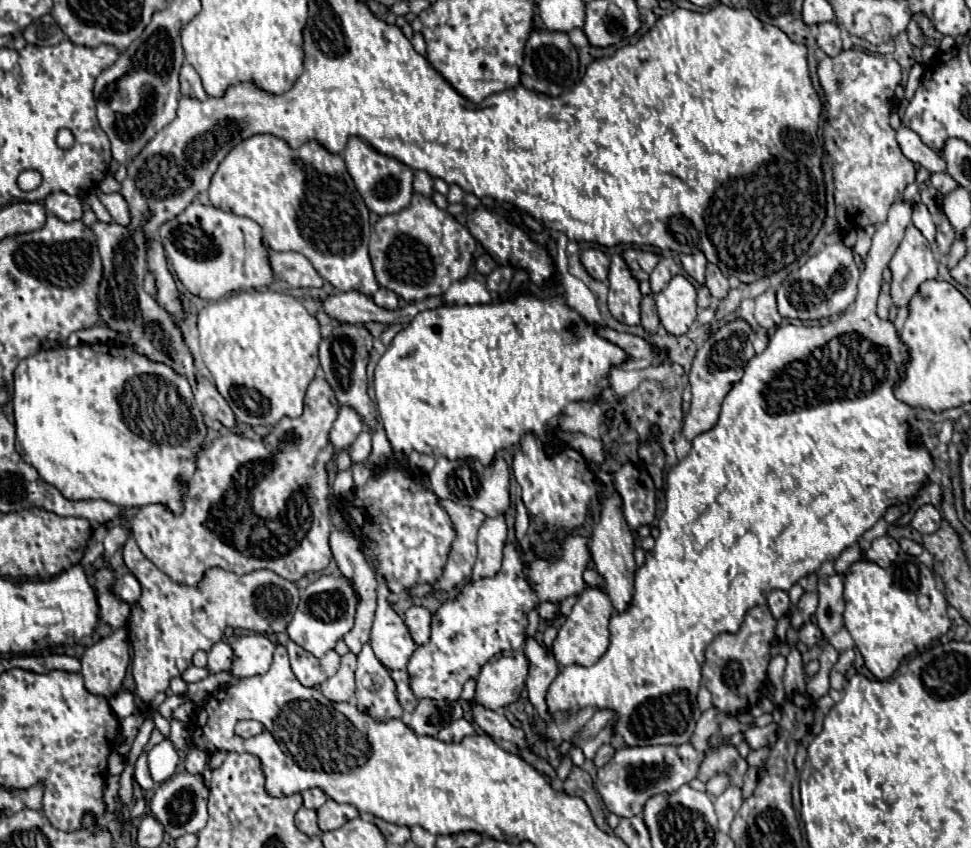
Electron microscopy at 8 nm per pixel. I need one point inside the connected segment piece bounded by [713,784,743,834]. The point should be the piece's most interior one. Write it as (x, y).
(727, 804)

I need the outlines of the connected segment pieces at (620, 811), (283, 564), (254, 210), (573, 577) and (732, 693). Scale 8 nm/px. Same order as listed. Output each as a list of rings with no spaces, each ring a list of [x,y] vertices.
[[[691,744],[683,746],[643,746],[643,748],[619,748],[609,764],[599,768],[595,788],[603,798],[609,812],[617,816],[637,816],[643,812],[643,804],[657,794],[677,792],[683,784],[689,784],[699,776],[705,752],[697,752]]]
[[[315,378],[307,390],[305,410],[299,418],[283,418],[259,440],[233,432],[219,436],[197,454],[197,472],[187,484],[185,512],[181,516],[167,512],[161,504],[139,508],[131,530],[141,552],[175,582],[189,586],[197,584],[203,572],[211,566],[219,566],[235,574],[267,568],[291,582],[305,578],[309,572],[321,572],[327,568],[333,558],[329,548],[331,486],[327,464],[335,458],[335,448],[329,442],[329,430],[337,414],[339,402],[335,400],[333,388],[325,378]]]
[[[255,134],[239,142],[223,158],[217,172],[211,178],[209,200],[219,210],[229,210],[239,216],[255,220],[263,230],[263,246],[271,250],[293,250],[303,254],[323,280],[329,280],[337,290],[357,290],[365,296],[373,296],[379,284],[369,260],[369,210],[359,196],[345,160],[339,154],[327,152],[317,142],[307,142],[293,150],[283,140],[271,134]]]
[[[567,536],[557,558],[541,558],[535,546],[531,546],[531,570],[525,570],[521,554],[505,552],[503,566],[493,578],[465,584],[455,600],[443,602],[433,614],[431,638],[427,644],[417,646],[407,666],[413,694],[419,700],[459,700],[463,684],[469,678],[477,678],[491,656],[523,648],[527,614],[535,606],[543,602],[561,604],[565,598],[585,592],[587,582],[583,580],[583,572],[589,562],[591,550],[587,536]]]
[[[767,604],[755,606],[747,612],[747,618],[737,634],[719,634],[705,650],[707,662],[703,664],[703,684],[713,696],[713,706],[721,712],[735,716],[749,710],[749,706],[759,700],[759,692],[767,682],[767,666],[771,660],[769,648],[777,638],[775,626],[777,620],[771,616]]]

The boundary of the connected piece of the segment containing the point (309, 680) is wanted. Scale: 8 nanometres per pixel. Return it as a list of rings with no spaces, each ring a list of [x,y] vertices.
[[[291,640],[285,644],[285,648],[289,652],[291,668],[303,686],[319,686],[321,682],[331,678],[339,668],[341,658],[335,650],[329,650],[323,658],[315,658],[313,654],[309,654]]]

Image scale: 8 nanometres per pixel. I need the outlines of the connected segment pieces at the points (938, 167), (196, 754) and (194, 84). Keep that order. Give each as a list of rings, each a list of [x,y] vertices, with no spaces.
[[[901,124],[901,128],[897,130],[897,142],[899,142],[903,154],[909,160],[913,160],[915,164],[921,164],[929,172],[941,172],[941,170],[945,170],[943,158],[939,158],[931,148],[927,148],[919,140],[919,134],[911,132],[911,128],[907,128],[905,124]]]
[[[191,748],[191,752],[187,752],[187,758],[185,758],[187,772],[201,774],[205,764],[207,764],[207,752],[199,752],[199,748]]]
[[[185,62],[181,66],[179,82],[181,82],[181,94],[193,96],[193,98],[199,98],[199,100],[205,100],[207,98],[207,92],[203,90],[203,84],[201,84],[201,78],[195,72],[195,68],[191,68],[191,64]]]

